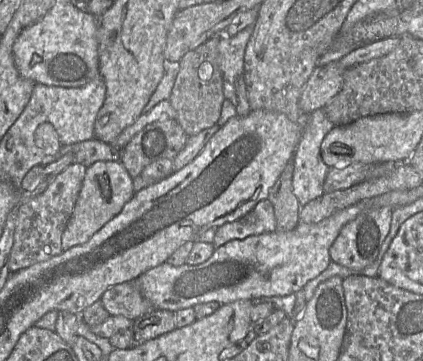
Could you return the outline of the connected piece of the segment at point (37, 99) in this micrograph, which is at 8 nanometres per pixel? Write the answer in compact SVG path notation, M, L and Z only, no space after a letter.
M100 75L81 87L49 86L36 83L33 87L29 107L34 108L35 111L43 111L42 115L45 120L41 123L51 123L58 134L61 145L69 146L95 139L94 124L97 113L105 100L105 95L106 85Z

